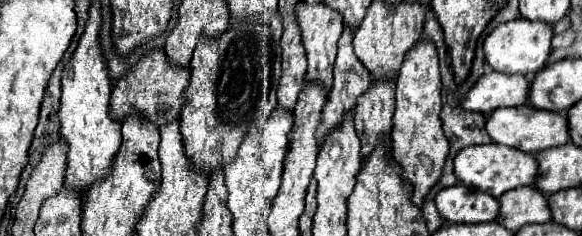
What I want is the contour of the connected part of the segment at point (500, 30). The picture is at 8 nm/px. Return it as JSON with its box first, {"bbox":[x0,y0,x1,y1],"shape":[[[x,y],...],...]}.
{"bbox":[483,18,553,76],"shape":[[[515,18],[511,22],[499,24],[483,44],[485,50],[485,60],[487,64],[505,74],[529,74],[533,76],[545,66],[545,60],[551,52],[551,38],[553,38],[553,28],[547,22],[529,22],[527,18]]]}

